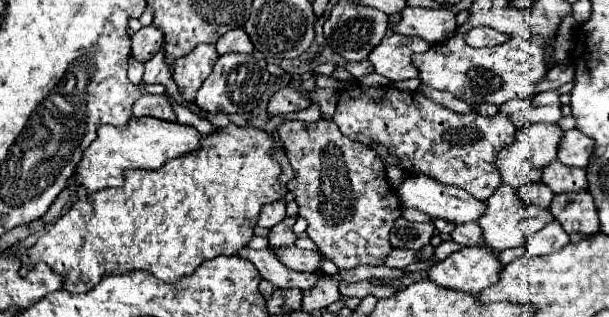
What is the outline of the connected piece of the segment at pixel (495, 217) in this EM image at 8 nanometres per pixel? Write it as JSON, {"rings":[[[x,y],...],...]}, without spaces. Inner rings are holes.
{"rings":[[[501,184],[491,198],[485,200],[485,214],[481,214],[481,218],[477,218],[477,224],[483,230],[483,238],[487,242],[489,248],[501,252],[505,248],[513,248],[519,244],[525,244],[525,240],[535,234],[537,230],[541,230],[545,224],[549,224],[553,220],[549,210],[539,210],[533,206],[525,206],[519,198],[517,192],[511,190],[509,186]]]}

